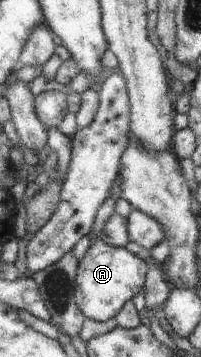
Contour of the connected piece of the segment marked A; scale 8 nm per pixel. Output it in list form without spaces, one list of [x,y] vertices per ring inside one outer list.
[[[101,237],[93,240],[87,254],[80,260],[77,269],[73,301],[84,317],[95,321],[107,321],[120,313],[125,303],[141,293],[145,287],[146,274],[149,267],[145,260],[127,251],[126,248],[115,248],[101,241]]]

